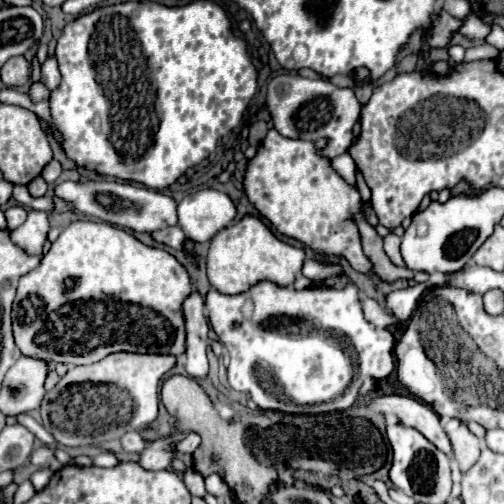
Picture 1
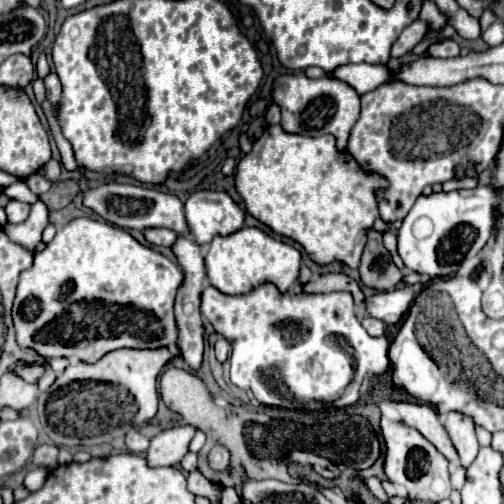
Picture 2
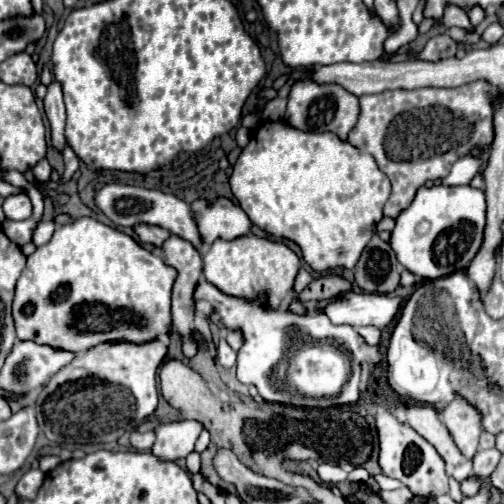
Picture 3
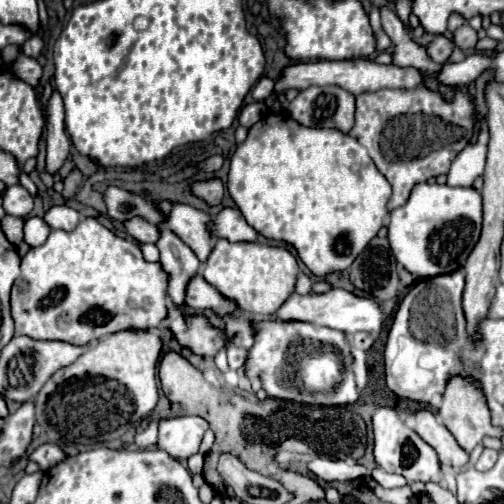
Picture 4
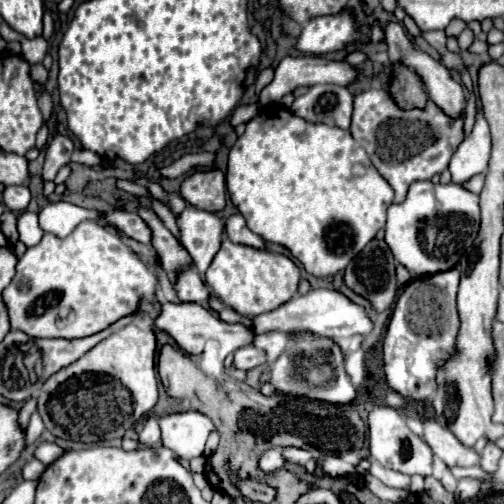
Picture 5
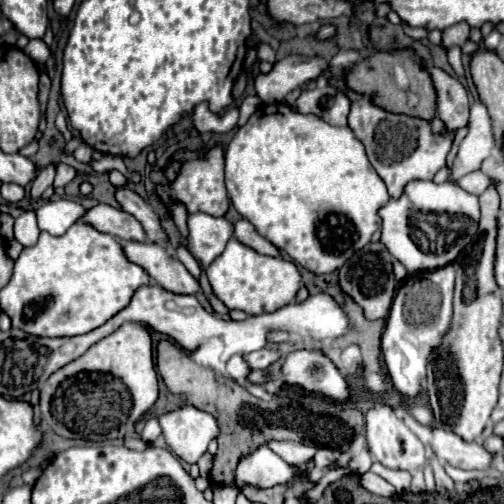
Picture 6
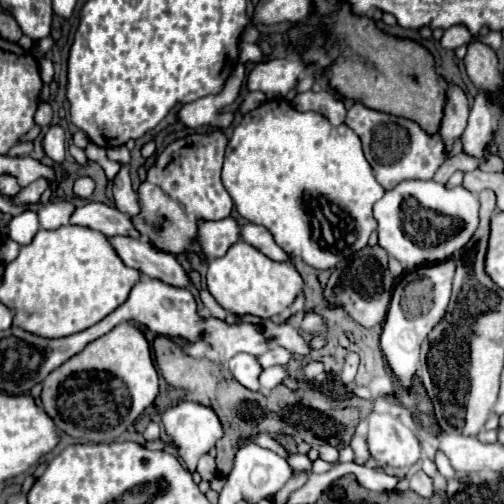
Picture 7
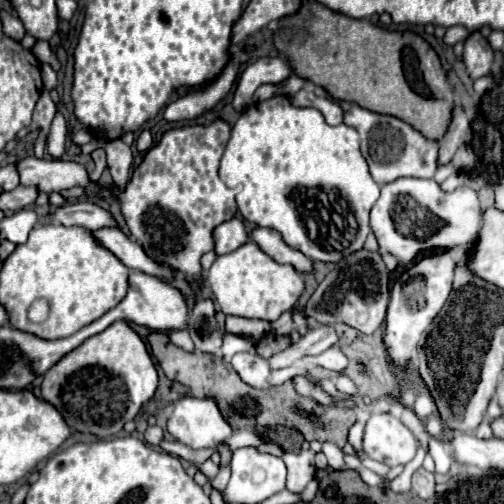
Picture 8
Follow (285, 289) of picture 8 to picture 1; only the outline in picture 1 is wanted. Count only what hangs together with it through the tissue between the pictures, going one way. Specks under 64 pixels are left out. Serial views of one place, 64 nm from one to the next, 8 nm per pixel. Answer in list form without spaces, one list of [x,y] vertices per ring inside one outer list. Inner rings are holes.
[[[244,214],[212,238],[208,256],[208,280],[212,288],[224,294],[246,292],[252,284],[258,284],[262,280],[270,280],[278,286],[290,286],[294,284],[296,274],[302,270],[304,258],[304,248],[294,248],[278,240],[272,230],[262,222],[262,218],[254,214]]]

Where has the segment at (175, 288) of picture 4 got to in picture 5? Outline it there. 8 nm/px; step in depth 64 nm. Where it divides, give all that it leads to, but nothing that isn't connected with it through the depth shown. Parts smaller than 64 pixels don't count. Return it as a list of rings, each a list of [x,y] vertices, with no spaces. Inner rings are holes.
[[[140,208],[138,214],[148,222],[148,226],[152,228],[152,246],[158,250],[160,260],[162,260],[162,268],[168,274],[170,284],[174,286],[180,272],[190,268],[194,264],[192,256],[188,254],[188,250],[178,242],[178,238],[160,222],[160,218],[148,208]]]

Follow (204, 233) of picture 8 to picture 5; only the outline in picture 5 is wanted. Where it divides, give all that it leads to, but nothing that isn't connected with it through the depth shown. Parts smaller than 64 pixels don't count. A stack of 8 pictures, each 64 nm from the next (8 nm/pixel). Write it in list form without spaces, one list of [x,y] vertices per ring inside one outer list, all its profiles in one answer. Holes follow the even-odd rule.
[[[218,168],[194,172],[182,182],[182,198],[200,210],[222,210],[226,204],[224,174]]]

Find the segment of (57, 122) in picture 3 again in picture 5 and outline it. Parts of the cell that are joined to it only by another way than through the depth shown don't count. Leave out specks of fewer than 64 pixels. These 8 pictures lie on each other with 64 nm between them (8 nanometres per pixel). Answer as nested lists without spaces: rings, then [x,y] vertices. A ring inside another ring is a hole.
[[[54,128],[54,136],[48,144],[48,150],[46,150],[46,162],[44,162],[44,172],[42,172],[42,178],[44,180],[54,180],[56,172],[66,166],[70,162],[70,156],[74,152],[74,142],[60,134],[58,128]]]

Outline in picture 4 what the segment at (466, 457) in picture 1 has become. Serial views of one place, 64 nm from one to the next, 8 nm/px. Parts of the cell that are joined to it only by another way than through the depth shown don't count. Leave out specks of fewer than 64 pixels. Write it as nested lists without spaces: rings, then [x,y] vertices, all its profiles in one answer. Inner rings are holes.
[[[454,376],[444,392],[444,402],[442,408],[438,410],[438,420],[452,432],[452,436],[456,438],[456,442],[466,450],[472,452],[476,448],[476,444],[480,444],[480,440],[488,434],[490,430],[490,410],[486,406],[486,398],[482,394],[482,390],[478,388],[478,384],[472,378],[462,378],[462,376]]]

